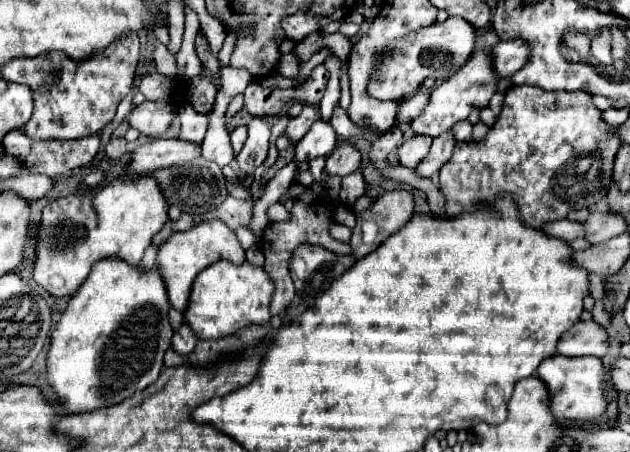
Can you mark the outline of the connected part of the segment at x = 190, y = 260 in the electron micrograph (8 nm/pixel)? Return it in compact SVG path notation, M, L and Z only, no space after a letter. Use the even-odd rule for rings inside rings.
M217 220L201 222L201 224L193 226L187 232L175 232L169 240L165 240L161 244L159 254L157 254L157 264L159 264L163 280L165 280L169 302L171 302L171 306L175 310L185 312L193 280L197 278L197 274L203 268L207 268L209 264L213 264L217 260L231 260L235 264L243 264L245 262L245 250L241 248L235 232L229 230L225 224L221 224Z

